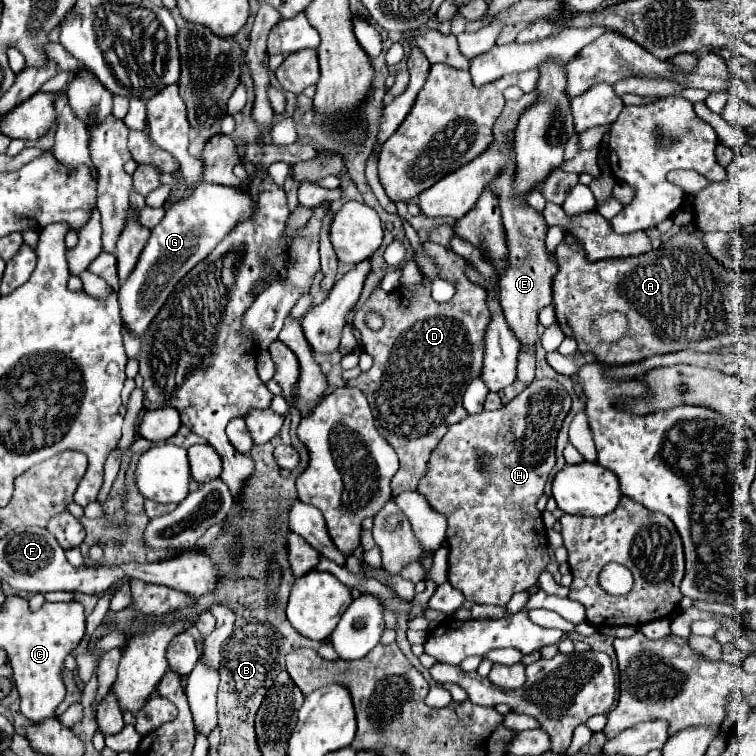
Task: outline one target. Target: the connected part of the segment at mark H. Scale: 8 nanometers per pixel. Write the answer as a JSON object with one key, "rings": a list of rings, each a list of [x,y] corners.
{"rings":[[[534,380],[514,400],[496,412],[480,412],[466,416],[454,424],[444,440],[436,446],[428,460],[428,472],[418,484],[418,492],[426,496],[432,510],[448,520],[448,582],[462,590],[466,600],[474,604],[506,606],[516,592],[528,590],[538,582],[550,554],[544,524],[536,502],[544,492],[548,474],[556,462],[556,434],[568,414],[570,394],[556,380]]]}

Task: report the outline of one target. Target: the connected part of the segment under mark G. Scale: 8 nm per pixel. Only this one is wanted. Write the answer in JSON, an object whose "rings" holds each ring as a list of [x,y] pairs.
{"rings":[[[208,182],[196,184],[190,194],[166,208],[162,222],[152,228],[150,240],[136,264],[136,270],[118,290],[120,316],[126,328],[132,334],[142,336],[178,280],[200,260],[204,260],[216,248],[216,244],[220,244],[220,240],[224,240],[224,236],[236,228],[236,224],[252,218],[254,208],[256,200],[248,196],[248,188],[232,188]]]}

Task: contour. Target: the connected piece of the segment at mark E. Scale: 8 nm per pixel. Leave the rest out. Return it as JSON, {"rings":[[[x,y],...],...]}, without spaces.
{"rings":[[[514,160],[504,168],[504,172],[490,182],[490,188],[496,190],[502,208],[502,222],[506,228],[506,248],[508,248],[508,268],[504,268],[504,276],[500,278],[500,304],[504,308],[504,316],[508,326],[514,330],[522,346],[536,344],[536,324],[538,324],[538,310],[552,302],[552,276],[556,276],[558,262],[556,256],[546,250],[546,232],[548,224],[540,218],[534,208],[512,200],[512,172]]]}

